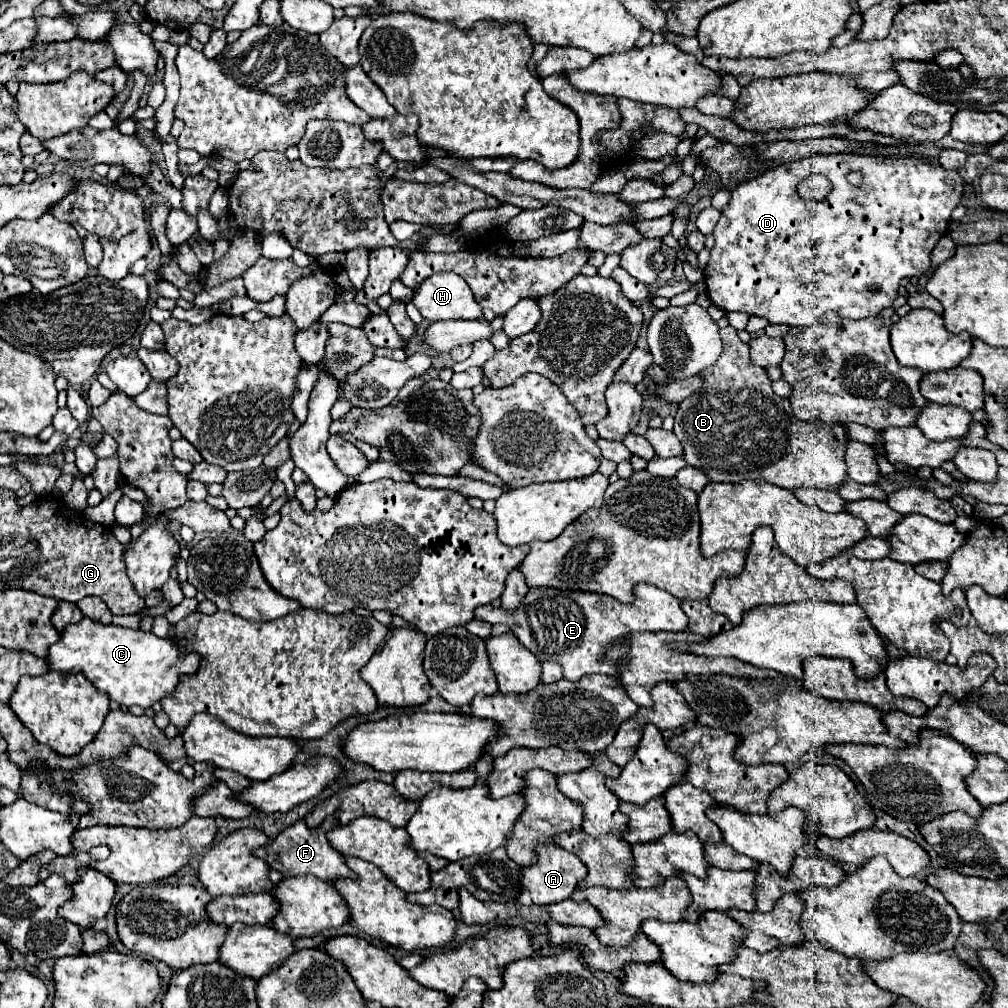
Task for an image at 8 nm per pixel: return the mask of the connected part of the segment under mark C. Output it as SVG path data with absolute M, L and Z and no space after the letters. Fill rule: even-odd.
M82 618L78 624L70 624L60 632L60 640L48 648L46 662L50 670L62 674L84 674L118 704L150 708L154 702L174 692L180 674L194 674L198 670L200 656L196 652L180 656L178 648L168 638L158 638L152 632L128 630L114 624L104 626Z

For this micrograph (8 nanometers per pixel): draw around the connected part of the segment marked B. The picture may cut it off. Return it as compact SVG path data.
M732 326L720 330L722 336L722 356L716 360L712 368L706 368L698 376L702 378L700 392L692 394L684 402L680 402L678 412L674 416L674 434L682 442L684 460L700 468L712 482L742 482L742 480L768 480L778 484L780 488L800 488L800 486L816 486L824 490L836 490L846 480L846 432L842 428L834 430L834 424L800 422L788 398L780 398L772 392L772 382L764 368L754 366L748 356L748 344L738 338L738 332Z

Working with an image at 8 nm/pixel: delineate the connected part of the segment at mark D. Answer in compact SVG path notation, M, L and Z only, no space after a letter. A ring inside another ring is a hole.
M814 154L802 160L794 160L794 162L786 162L750 182L744 182L740 186L736 186L732 190L732 200L724 206L722 210L722 218L714 228L714 248L710 250L710 260L704 268L704 282L706 282L706 292L710 296L710 300L722 308L724 312L746 312L746 314L754 314L754 316L764 316L768 318L772 324L786 324L786 326L812 326L816 324L824 312L834 310L840 316L846 318L868 318L868 316L878 316L884 308L892 306L892 302L898 296L898 284L902 278L908 276L922 276L928 268L930 268L930 252L934 250L934 246L938 244L938 240L948 232L948 224L950 224L950 212L960 204L964 194L964 180L960 178L960 174L952 174L952 170L944 170L942 166L934 166L928 160L922 158L902 158L902 160L878 160L872 156L854 156L854 154ZM852 170L860 170L864 174L864 182L862 186L852 186L846 180L846 174ZM810 174L822 174L830 180L832 184L832 192L828 194L828 198L824 198L822 202L806 202L800 200L796 186L800 184L800 180L808 178ZM870 286L878 286L878 292L872 292Z

